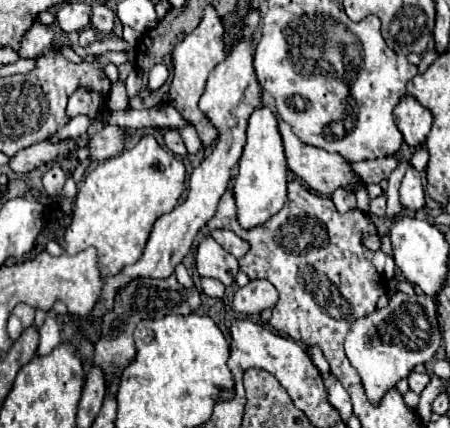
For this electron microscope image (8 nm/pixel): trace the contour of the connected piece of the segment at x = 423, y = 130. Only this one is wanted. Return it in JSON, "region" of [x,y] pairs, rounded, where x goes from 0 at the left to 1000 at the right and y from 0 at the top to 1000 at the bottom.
{"region":[[[900,224],[882,252],[878,252],[878,290],[887,280],[887,308],[896,313],[896,327],[909,336],[909,346],[927,346],[944,332],[962,271],[949,252],[940,252],[918,224]]]}

